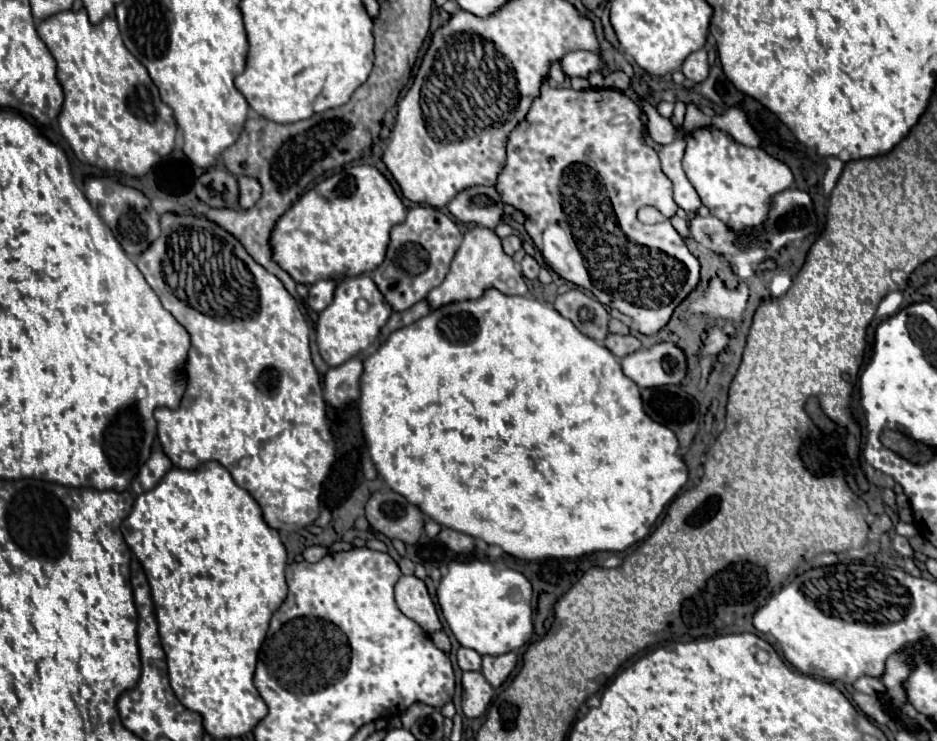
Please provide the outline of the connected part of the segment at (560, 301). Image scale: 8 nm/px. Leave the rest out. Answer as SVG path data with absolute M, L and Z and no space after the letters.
M571 289L563 295L557 295L555 309L595 341L603 341L603 337L609 331L607 329L609 315L605 307L595 297L581 289Z

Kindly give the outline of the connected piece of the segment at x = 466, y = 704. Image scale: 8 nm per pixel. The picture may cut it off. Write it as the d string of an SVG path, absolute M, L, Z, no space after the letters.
M463 673L463 713L467 719L481 717L491 699L493 699L493 689L485 681L481 673Z

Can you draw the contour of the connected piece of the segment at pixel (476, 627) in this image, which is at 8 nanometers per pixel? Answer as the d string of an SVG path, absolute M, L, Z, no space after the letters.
M453 561L449 565L449 573L439 583L437 599L439 599L441 611L449 623L449 629L455 635L455 639L463 647L469 647L469 649L477 651L479 655L491 655L491 657L505 655L509 651L523 647L533 635L531 583L519 571L495 569L491 563L485 563L485 561L469 561L469 563Z

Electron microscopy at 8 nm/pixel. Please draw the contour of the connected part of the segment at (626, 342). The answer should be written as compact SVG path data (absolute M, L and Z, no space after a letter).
M609 333L603 341L603 345L615 355L615 357L625 357L627 353L633 353L635 349L641 347L639 339L635 339L633 335L617 335L617 333Z

